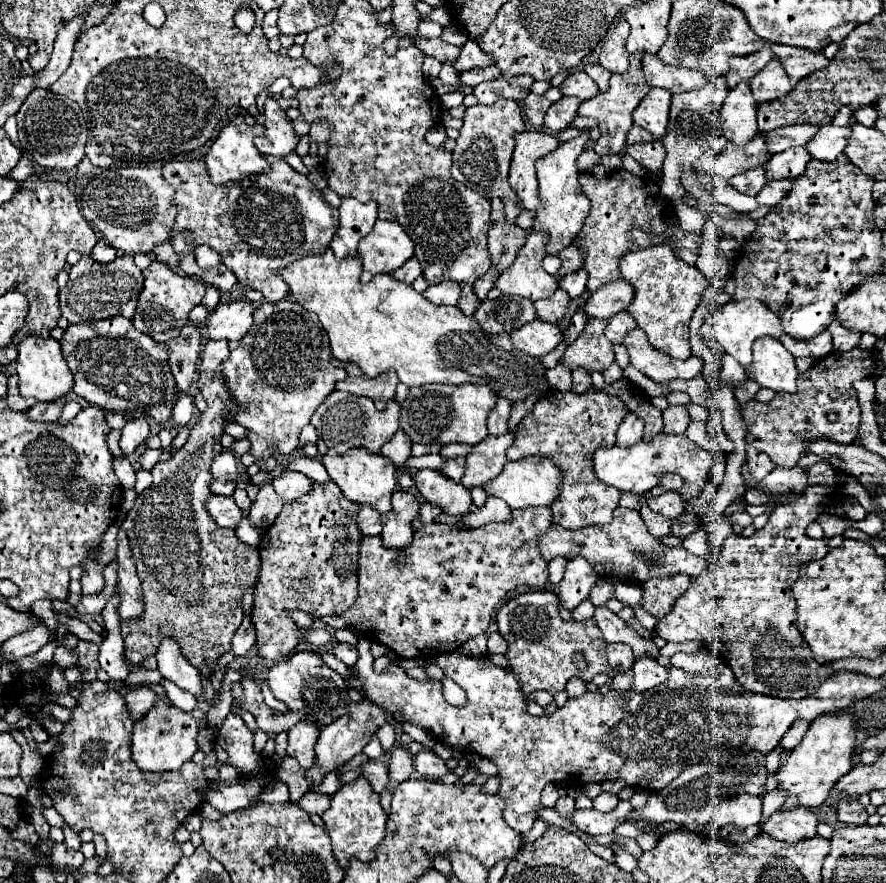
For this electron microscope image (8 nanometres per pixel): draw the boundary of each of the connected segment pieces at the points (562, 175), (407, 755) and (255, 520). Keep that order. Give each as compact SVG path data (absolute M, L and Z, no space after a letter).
M583 130L577 138L567 140L559 144L559 148L541 160L537 160L537 180L539 180L539 194L541 194L541 204L537 208L537 218L533 224L533 230L545 230L549 236L559 244L559 252L567 248L577 232L583 228L585 218L589 216L589 198L583 194L579 186L579 168L577 168L577 158L583 152L585 144L589 140L589 130Z
M397 746L389 752L389 782L385 786L385 790L381 792L381 804L385 808L385 812L389 812L389 802L391 802L391 792L407 778L411 778L413 774L413 754L403 748Z
M263 484L259 494L257 494L257 498L251 502L247 518L255 528L265 530L279 516L281 508L283 508L283 500L275 494L273 486L271 484Z

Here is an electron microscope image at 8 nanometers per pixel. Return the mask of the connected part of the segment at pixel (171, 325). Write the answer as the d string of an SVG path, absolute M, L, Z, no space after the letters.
M153 260L151 266L143 270L143 276L145 276L145 284L137 302L133 324L139 332L151 336L155 342L167 342L173 336L179 336L181 328L189 320L191 308L203 300L205 284L189 276L179 276L165 262L159 262L159 260Z

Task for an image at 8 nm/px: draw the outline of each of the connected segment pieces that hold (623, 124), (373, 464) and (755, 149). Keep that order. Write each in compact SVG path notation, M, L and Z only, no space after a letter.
M631 54L631 62L629 62L629 70L625 74L613 74L609 80L609 90L607 92L599 92L595 98L589 98L585 102L581 102L577 114L579 116L595 116L599 120L599 130L601 130L601 138L595 142L595 152L599 156L605 154L619 154L625 148L625 138L627 132L633 126L633 110L639 106L639 102L645 98L645 94L651 90L645 80L641 80L641 56L643 54Z
M353 448L353 450L347 450L345 454L335 454L333 450L329 450L323 456L321 462L327 468L331 480L345 494L345 498L349 498L353 502L359 502L359 504L375 506L381 514L389 512L391 494L393 494L393 490L397 486L397 470L395 470L393 462L387 456L365 452L365 448Z
M759 132L757 138L753 138L749 144L737 148L735 144L727 144L721 154L705 154L701 160L697 160L695 170L707 172L711 176L721 176L729 180L731 176L737 176L741 172L753 170L757 166L763 166L769 162L769 144L765 144L765 134Z

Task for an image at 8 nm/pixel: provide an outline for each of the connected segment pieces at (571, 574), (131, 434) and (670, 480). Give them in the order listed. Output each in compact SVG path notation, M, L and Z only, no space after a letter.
M571 558L567 562L563 580L559 582L559 598L567 610L573 610L581 600L589 596L593 584L597 582L597 572L581 558Z
M131 418L127 420L125 428L121 430L121 440L119 440L119 446L121 450L129 456L131 452L135 452L135 448L139 444L143 444L149 436L149 424L145 418Z
M665 474L665 476L663 476L663 482L659 482L659 486L653 488L653 490L649 490L645 496L647 496L647 498L655 498L655 496L659 496L659 494L663 494L663 492L669 492L669 490L677 492L681 486L683 486L681 476L677 476L677 474Z

